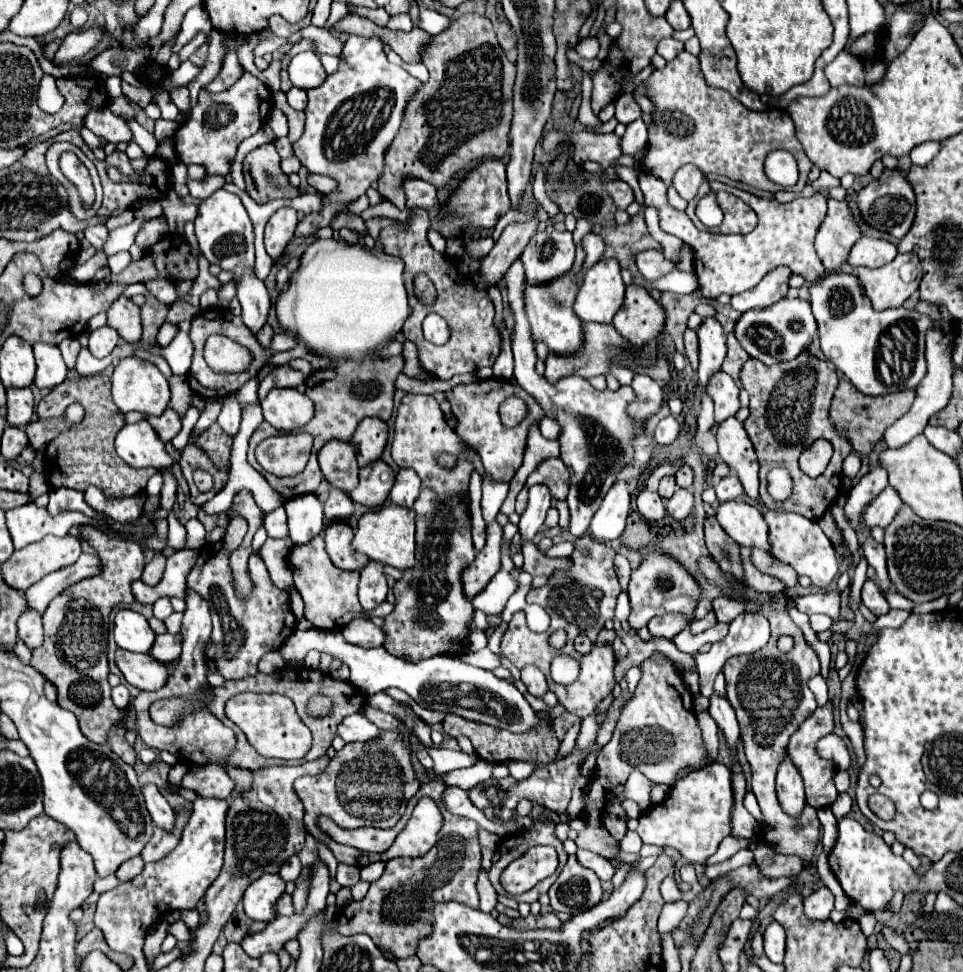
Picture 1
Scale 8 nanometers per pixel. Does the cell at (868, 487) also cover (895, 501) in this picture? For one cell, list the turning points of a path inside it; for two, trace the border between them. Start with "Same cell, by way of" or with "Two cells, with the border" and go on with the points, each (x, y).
Two cells, with the border (862, 525), (862, 517), (865, 508), (877, 496), (879, 496), (879, 494), (888, 486)

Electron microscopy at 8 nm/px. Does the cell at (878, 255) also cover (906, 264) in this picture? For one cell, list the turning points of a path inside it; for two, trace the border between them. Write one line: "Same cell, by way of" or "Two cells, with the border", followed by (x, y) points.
Two cells, with the border (855, 268), (875, 269), (883, 267), (884, 265), (890, 263), (890, 261), (893, 261), (896, 258), (896, 255), (898, 255), (898, 253)

